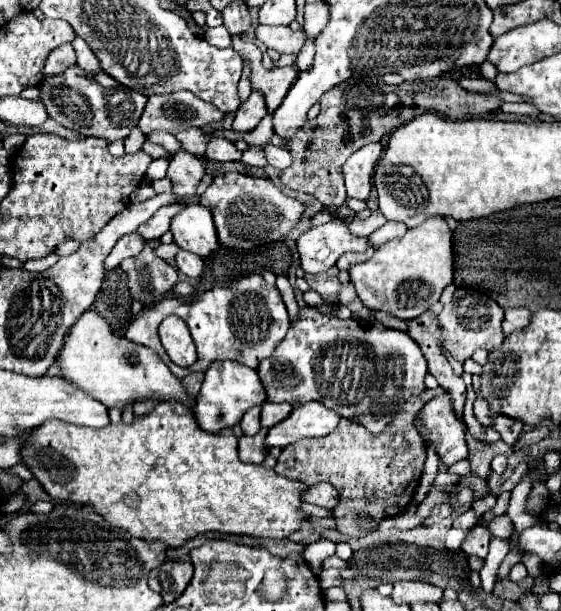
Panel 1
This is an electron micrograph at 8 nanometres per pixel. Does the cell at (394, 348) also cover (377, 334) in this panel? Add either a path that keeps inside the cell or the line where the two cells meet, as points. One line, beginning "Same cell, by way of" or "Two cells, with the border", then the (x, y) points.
Same cell, by way of (387, 343)

